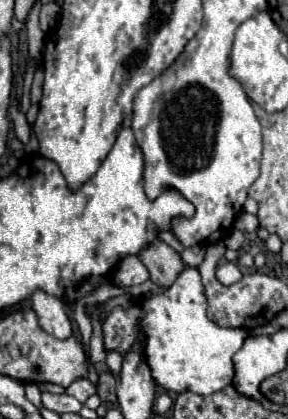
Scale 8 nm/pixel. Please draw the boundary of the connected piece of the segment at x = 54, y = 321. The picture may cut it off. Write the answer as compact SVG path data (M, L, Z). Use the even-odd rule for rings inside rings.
M35 291L31 295L31 305L39 317L41 327L49 335L57 339L67 339L71 335L71 323L65 313L65 303L59 297L47 295L45 291Z

